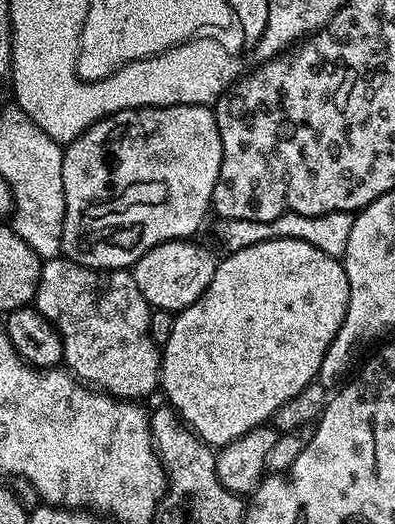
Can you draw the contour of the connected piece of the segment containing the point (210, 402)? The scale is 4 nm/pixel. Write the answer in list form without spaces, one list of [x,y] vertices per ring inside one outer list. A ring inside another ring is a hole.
[[[293,239],[265,240],[261,244],[251,245],[247,249],[230,251],[225,255],[226,259],[216,264],[214,276],[206,291],[191,304],[176,312],[171,329],[171,337],[163,345],[161,351],[161,377],[160,390],[165,390],[168,406],[180,416],[185,427],[192,430],[202,441],[214,449],[220,449],[243,437],[248,431],[268,424],[274,413],[283,405],[283,401],[291,401],[299,389],[303,389],[317,379],[317,371],[323,365],[325,350],[331,345],[333,338],[339,333],[339,325],[343,325],[343,317],[347,313],[349,304],[349,282],[345,272],[345,264],[340,258],[333,258],[315,245],[307,241]]]

